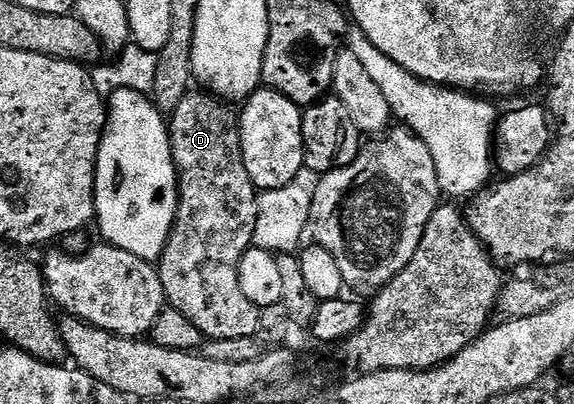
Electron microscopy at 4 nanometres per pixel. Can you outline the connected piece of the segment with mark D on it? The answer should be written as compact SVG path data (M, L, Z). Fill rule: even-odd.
M209 92L186 93L173 113L168 118L168 153L171 162L174 164L174 172L178 184L178 208L174 211L174 225L170 228L170 235L166 246L162 250L162 257L156 263L156 269L160 276L160 284L164 284L167 303L173 309L181 312L184 316L196 324L198 331L202 333L203 339L215 342L216 340L240 340L241 338L253 338L258 333L258 312L259 307L252 305L240 292L238 280L238 264L244 252L251 249L254 239L254 228L256 224L256 212L258 211L258 194L255 191L250 177L242 164L242 145L238 136L238 118L225 101L219 100Z

